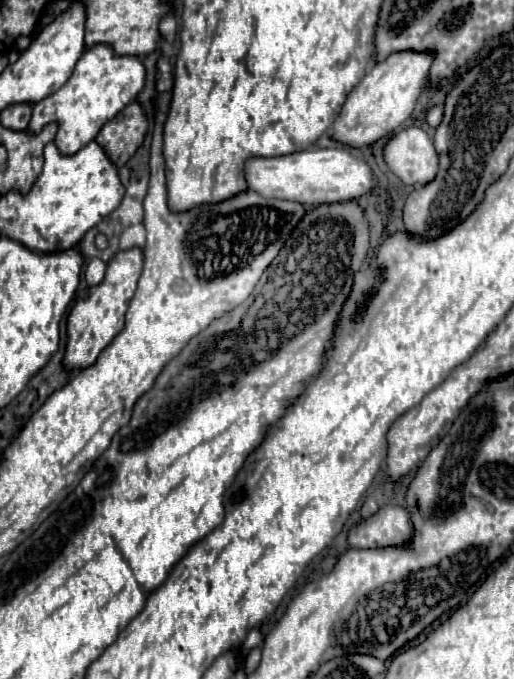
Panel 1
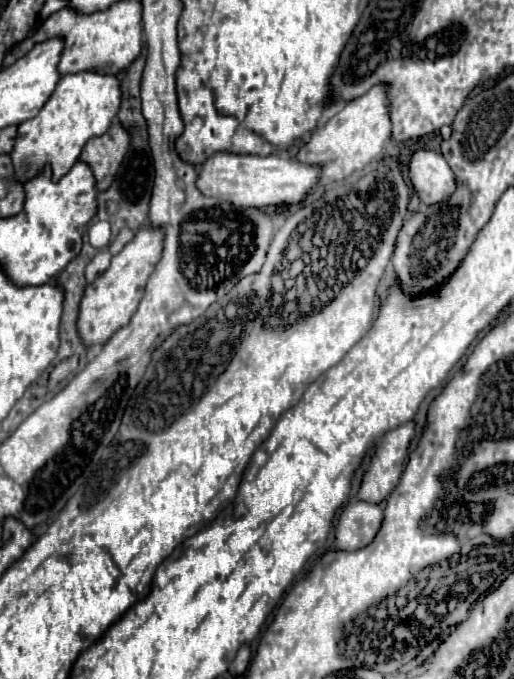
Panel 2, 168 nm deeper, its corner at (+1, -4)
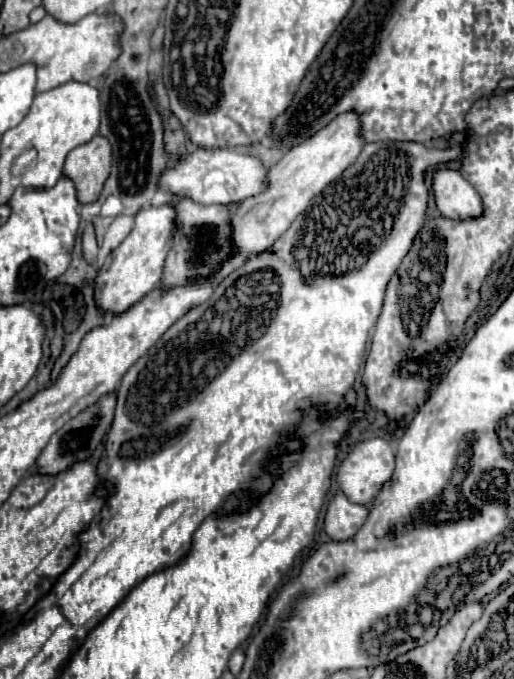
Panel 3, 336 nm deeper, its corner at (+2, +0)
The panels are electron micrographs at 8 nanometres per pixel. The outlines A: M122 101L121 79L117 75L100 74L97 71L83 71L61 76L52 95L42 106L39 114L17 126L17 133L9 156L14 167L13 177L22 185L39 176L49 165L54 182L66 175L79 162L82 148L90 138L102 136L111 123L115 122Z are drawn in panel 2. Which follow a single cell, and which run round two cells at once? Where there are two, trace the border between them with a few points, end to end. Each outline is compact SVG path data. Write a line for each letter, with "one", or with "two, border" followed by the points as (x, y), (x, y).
A: one

